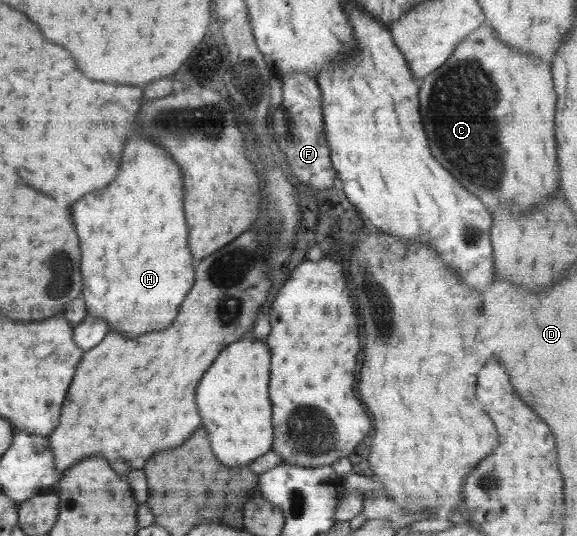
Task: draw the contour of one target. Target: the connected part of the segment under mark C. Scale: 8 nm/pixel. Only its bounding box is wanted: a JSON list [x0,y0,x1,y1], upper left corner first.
[419,25,559,213]

